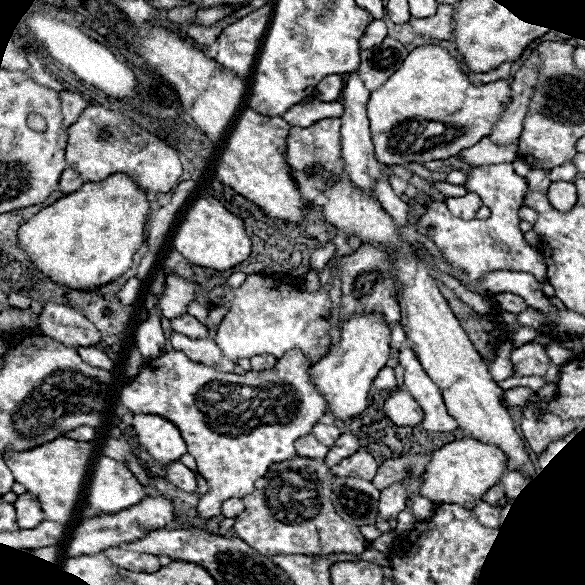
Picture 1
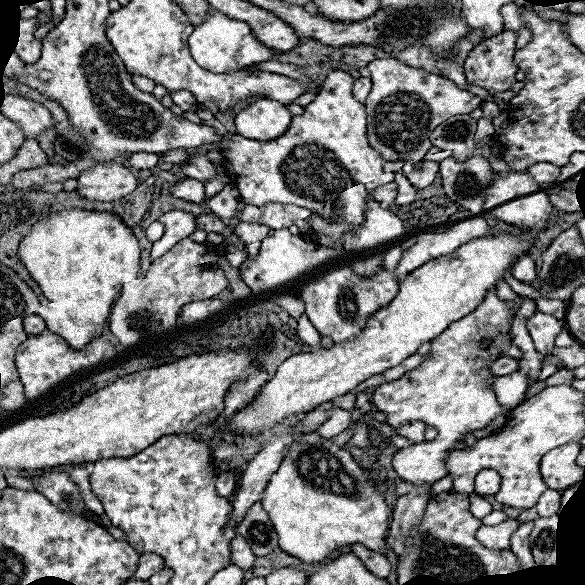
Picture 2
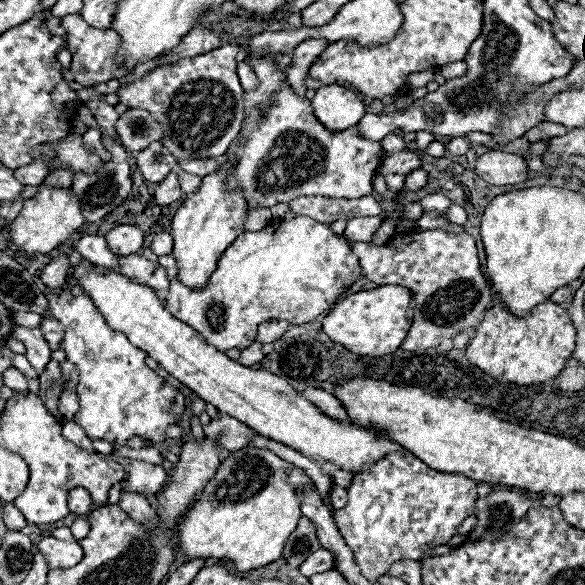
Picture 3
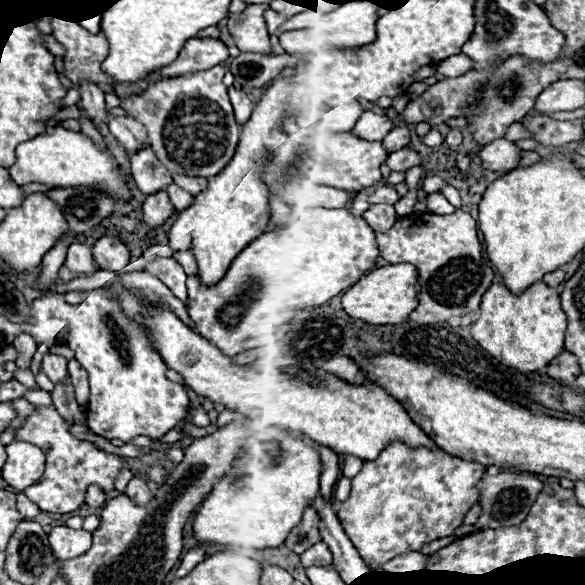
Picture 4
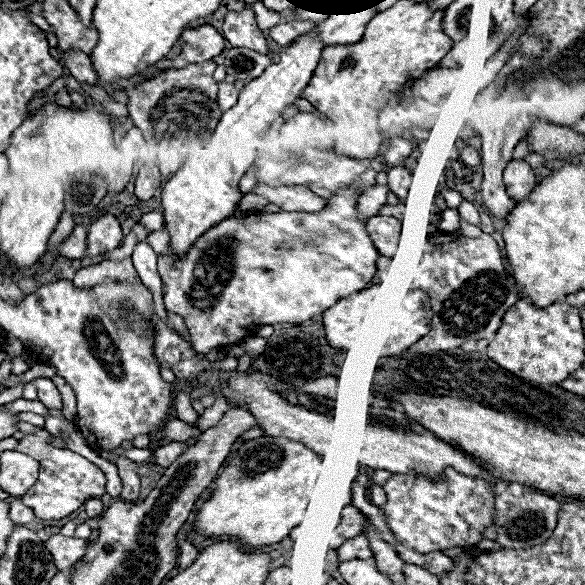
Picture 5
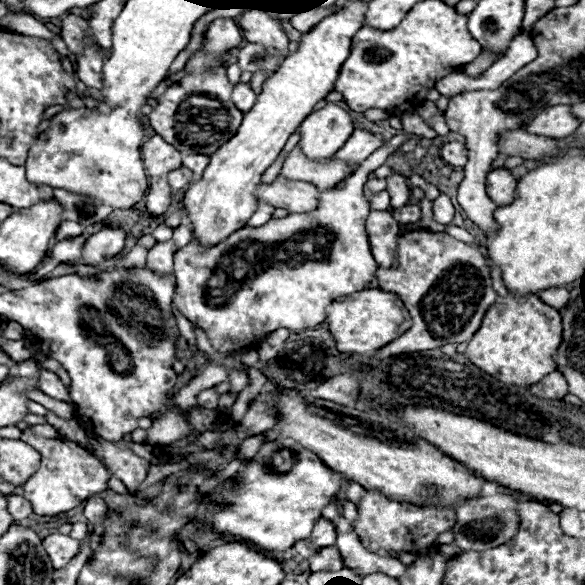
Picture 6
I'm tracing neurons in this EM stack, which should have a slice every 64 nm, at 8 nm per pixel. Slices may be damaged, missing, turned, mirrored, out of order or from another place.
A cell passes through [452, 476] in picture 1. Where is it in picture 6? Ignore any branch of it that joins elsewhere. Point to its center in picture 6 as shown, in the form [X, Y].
[21, 242]

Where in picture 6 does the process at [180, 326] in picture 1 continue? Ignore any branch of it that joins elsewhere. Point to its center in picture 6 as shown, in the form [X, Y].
[383, 230]

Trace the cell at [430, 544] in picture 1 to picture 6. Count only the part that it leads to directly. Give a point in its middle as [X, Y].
[20, 76]

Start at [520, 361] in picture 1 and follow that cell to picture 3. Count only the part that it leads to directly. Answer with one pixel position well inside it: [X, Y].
[38, 352]

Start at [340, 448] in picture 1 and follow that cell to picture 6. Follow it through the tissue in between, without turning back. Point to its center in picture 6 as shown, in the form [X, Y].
[159, 195]

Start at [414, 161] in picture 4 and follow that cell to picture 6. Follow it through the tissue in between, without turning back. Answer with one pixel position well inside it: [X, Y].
[397, 183]

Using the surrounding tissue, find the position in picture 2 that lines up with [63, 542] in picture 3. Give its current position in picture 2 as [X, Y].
[497, 524]

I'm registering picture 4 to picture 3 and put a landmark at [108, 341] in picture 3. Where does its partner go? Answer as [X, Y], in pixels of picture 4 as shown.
[121, 345]

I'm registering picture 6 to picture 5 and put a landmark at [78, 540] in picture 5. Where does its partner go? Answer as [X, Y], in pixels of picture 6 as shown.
[75, 540]

